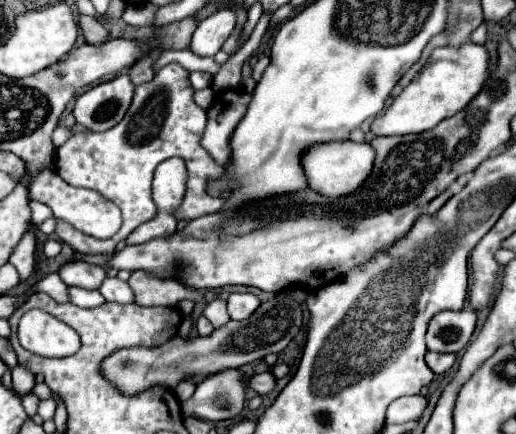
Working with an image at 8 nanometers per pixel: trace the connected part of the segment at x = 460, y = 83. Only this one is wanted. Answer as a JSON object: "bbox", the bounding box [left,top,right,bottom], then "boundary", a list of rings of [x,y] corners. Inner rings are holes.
{"bbox":[370,44,488,136],"boundary":[[[462,44],[462,46],[442,46],[434,50],[434,62],[428,62],[422,72],[414,76],[414,80],[402,90],[398,98],[394,98],[392,106],[376,116],[370,130],[376,136],[398,136],[398,134],[418,134],[434,128],[444,118],[454,116],[454,112],[462,110],[482,88],[488,76],[488,52],[478,44]]]}

